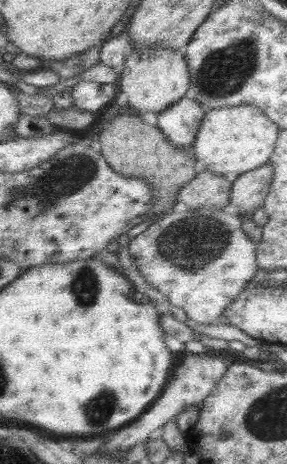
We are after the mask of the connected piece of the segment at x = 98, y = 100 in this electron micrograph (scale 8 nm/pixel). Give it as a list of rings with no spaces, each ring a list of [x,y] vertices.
[[[79,81],[70,89],[74,109],[82,112],[96,113],[112,103],[118,94],[116,84],[94,83],[93,81]]]

